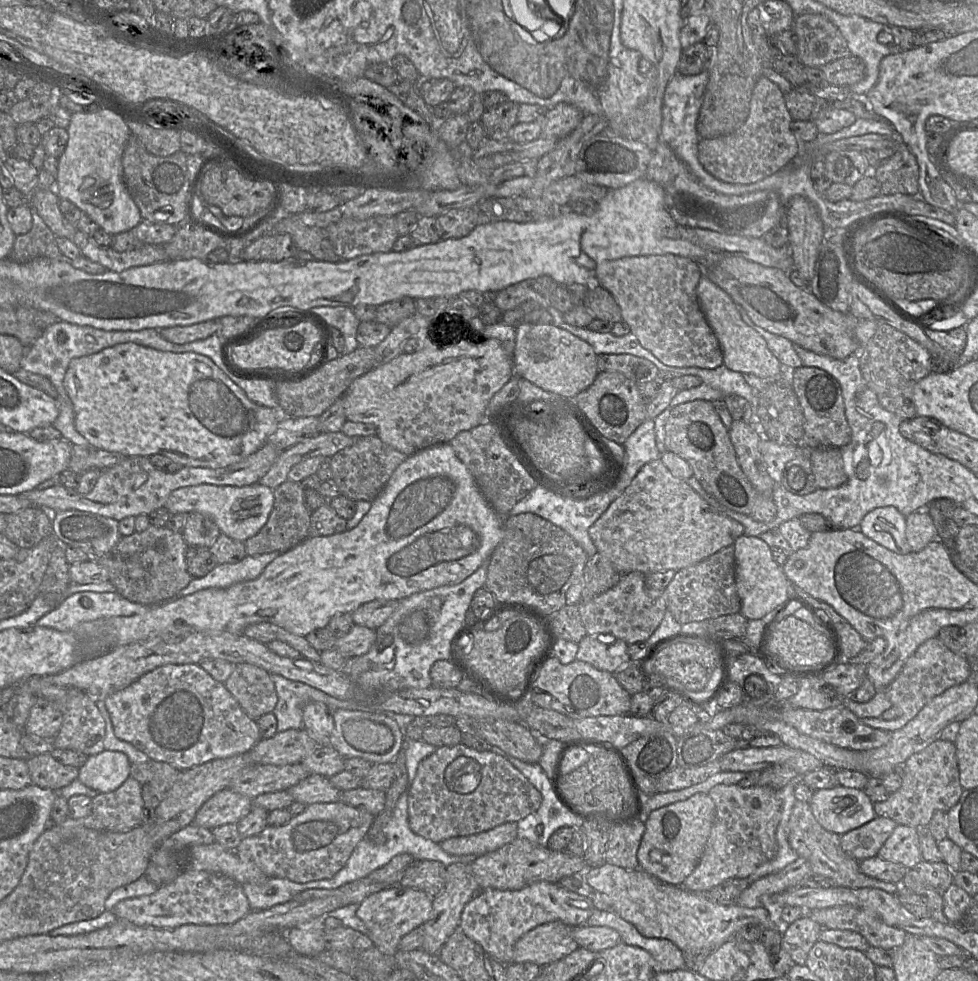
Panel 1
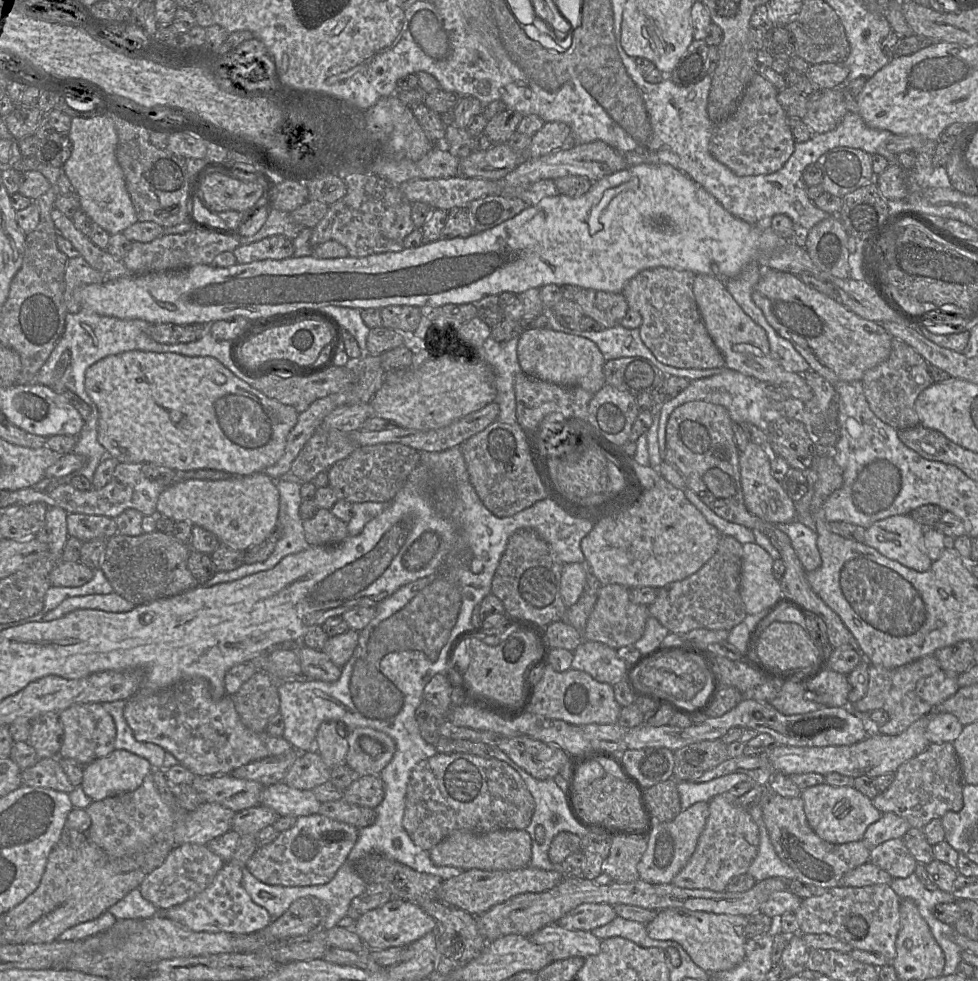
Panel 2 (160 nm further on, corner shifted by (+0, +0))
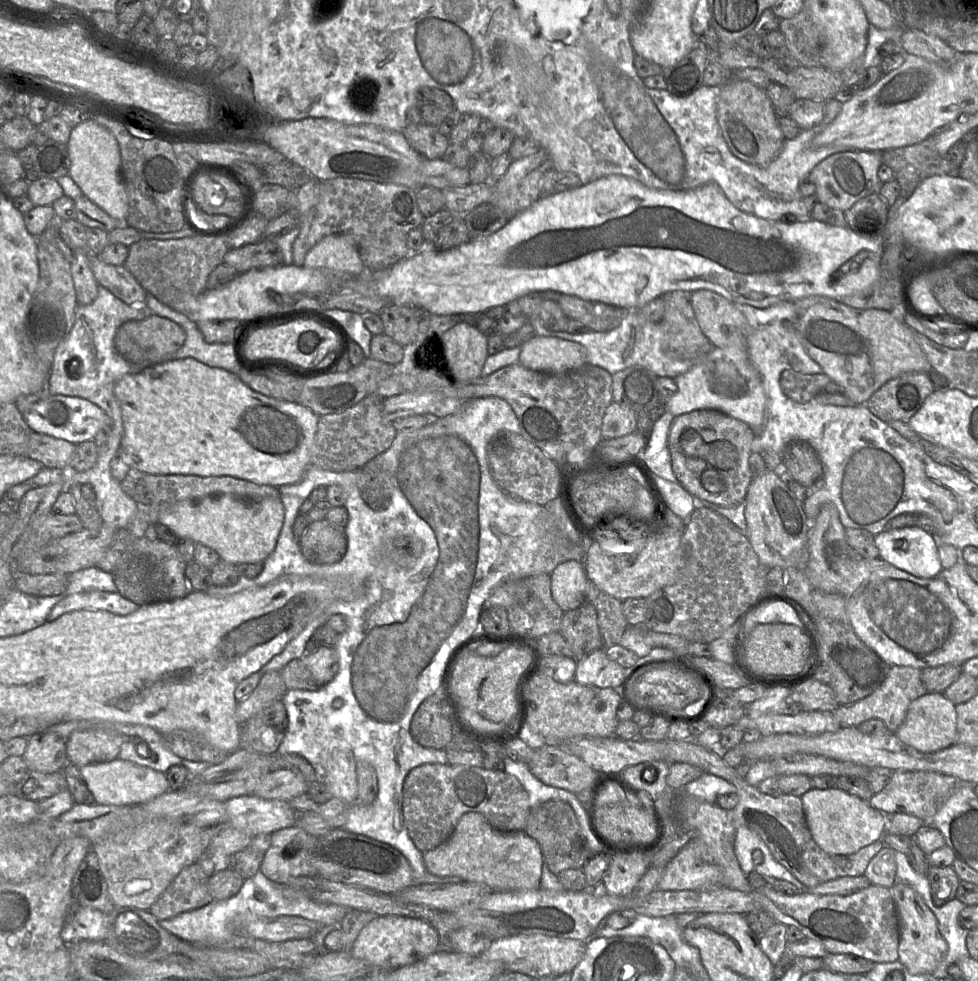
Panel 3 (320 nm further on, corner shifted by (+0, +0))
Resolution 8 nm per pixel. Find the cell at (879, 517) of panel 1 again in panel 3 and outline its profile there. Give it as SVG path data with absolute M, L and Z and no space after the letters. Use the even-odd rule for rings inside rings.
M921 528L887 529L875 535L874 541L881 559L916 577L932 578L943 569L938 555L938 542Z

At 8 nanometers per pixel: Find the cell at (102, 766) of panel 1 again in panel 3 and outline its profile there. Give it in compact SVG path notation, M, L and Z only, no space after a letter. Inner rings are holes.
M116 758L78 767L92 795L93 802L101 805L129 806L147 802L172 790L165 773L130 761Z

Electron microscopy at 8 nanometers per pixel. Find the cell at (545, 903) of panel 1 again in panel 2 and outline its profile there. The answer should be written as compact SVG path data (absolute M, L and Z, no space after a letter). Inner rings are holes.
M584 903L565 914L558 924L567 929L591 931L604 926L617 916L607 903Z

